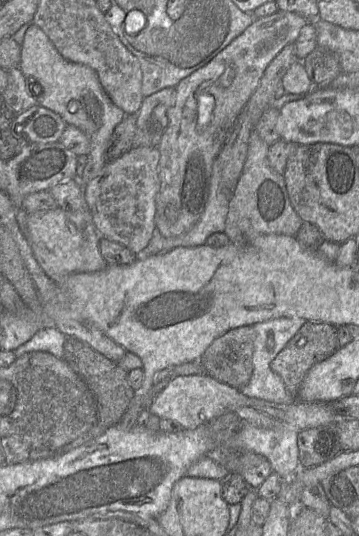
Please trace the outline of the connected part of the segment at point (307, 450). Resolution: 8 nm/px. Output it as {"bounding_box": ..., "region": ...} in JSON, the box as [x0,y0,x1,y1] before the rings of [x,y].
{"bounding_box":[297,422,343,468],"region":[[[336,422],[300,430],[297,442],[302,468],[323,464],[343,450]]]}

